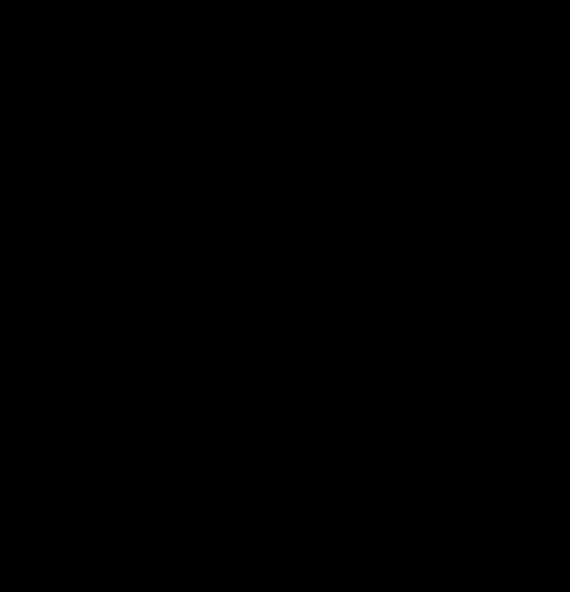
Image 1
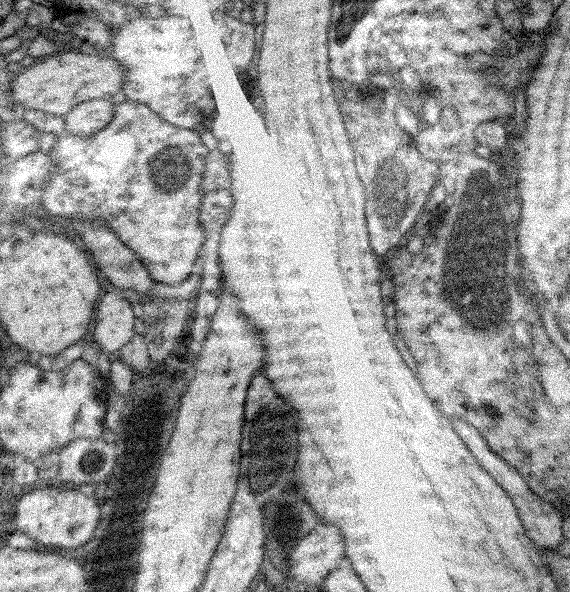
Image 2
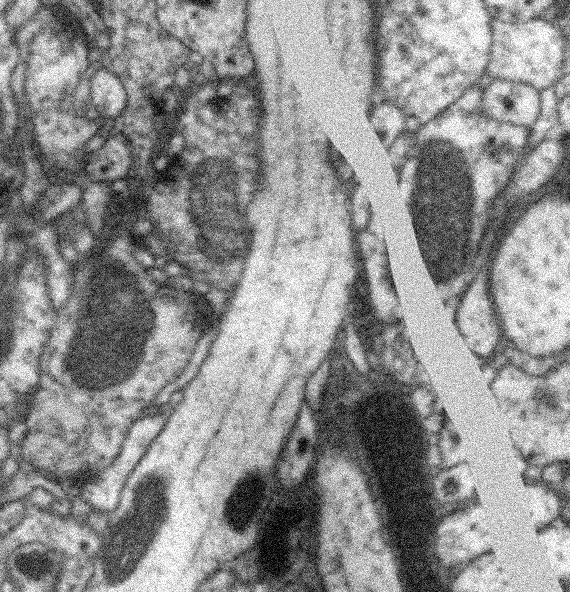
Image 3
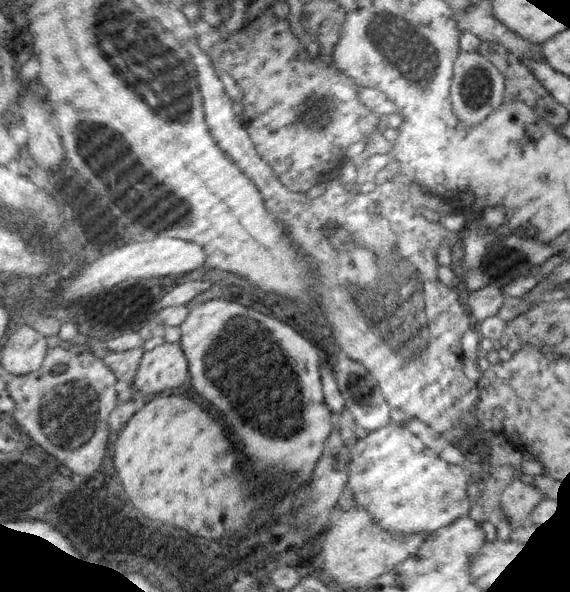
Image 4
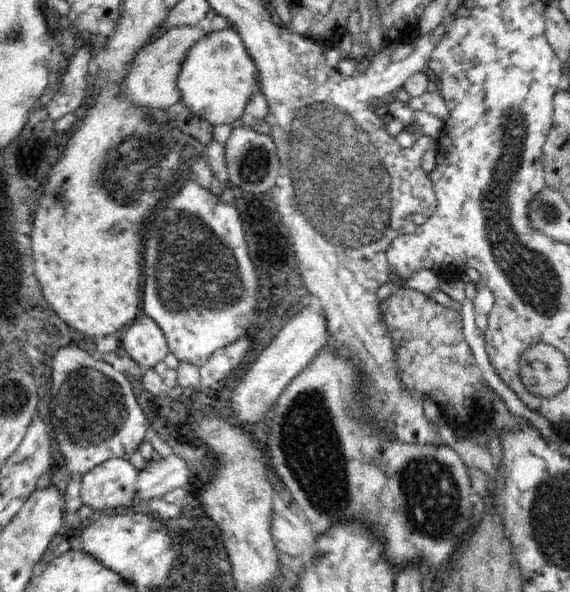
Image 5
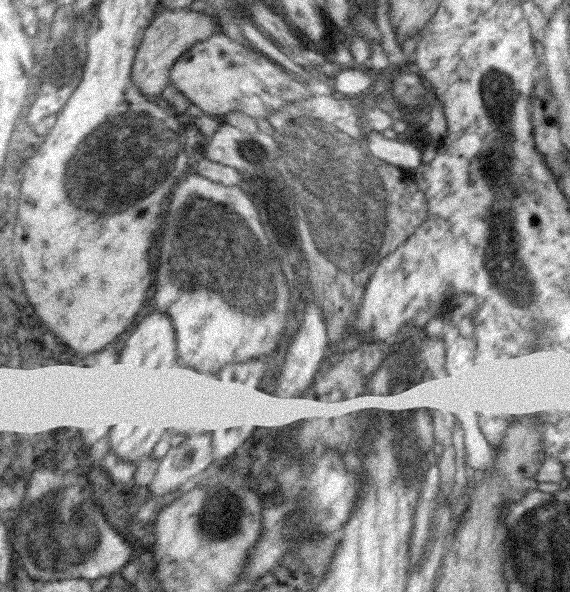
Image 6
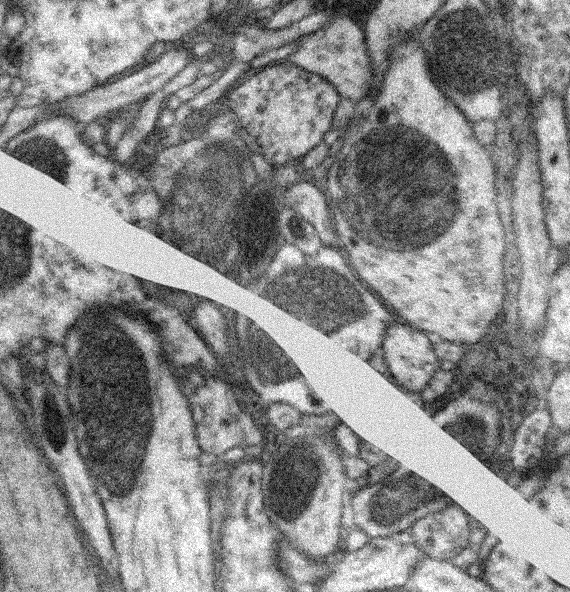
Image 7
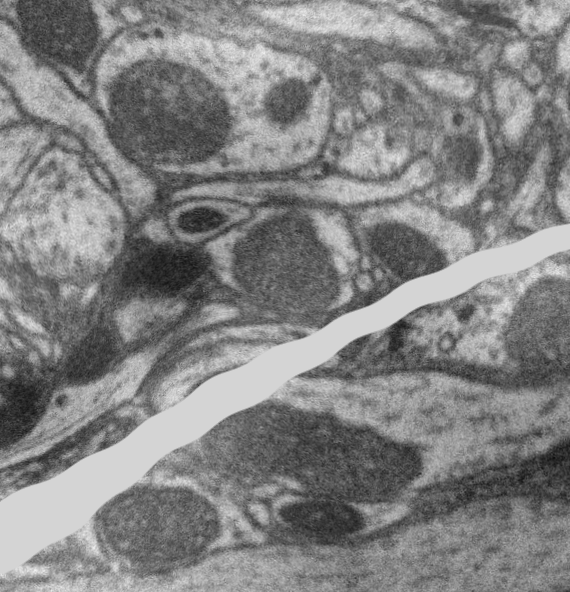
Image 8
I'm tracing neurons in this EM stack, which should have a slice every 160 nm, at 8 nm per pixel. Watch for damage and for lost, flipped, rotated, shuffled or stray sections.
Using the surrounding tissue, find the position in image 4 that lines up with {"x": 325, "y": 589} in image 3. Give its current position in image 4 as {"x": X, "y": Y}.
{"x": 15, "y": 200}

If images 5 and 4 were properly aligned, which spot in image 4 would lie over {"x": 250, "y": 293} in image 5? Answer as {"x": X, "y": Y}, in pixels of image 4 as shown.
{"x": 251, "y": 300}

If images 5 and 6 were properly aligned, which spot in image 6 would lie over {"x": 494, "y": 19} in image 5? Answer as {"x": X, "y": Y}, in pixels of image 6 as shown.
{"x": 485, "y": 22}

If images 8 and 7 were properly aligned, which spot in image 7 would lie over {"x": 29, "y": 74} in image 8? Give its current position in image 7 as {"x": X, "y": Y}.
{"x": 402, "y": 35}

